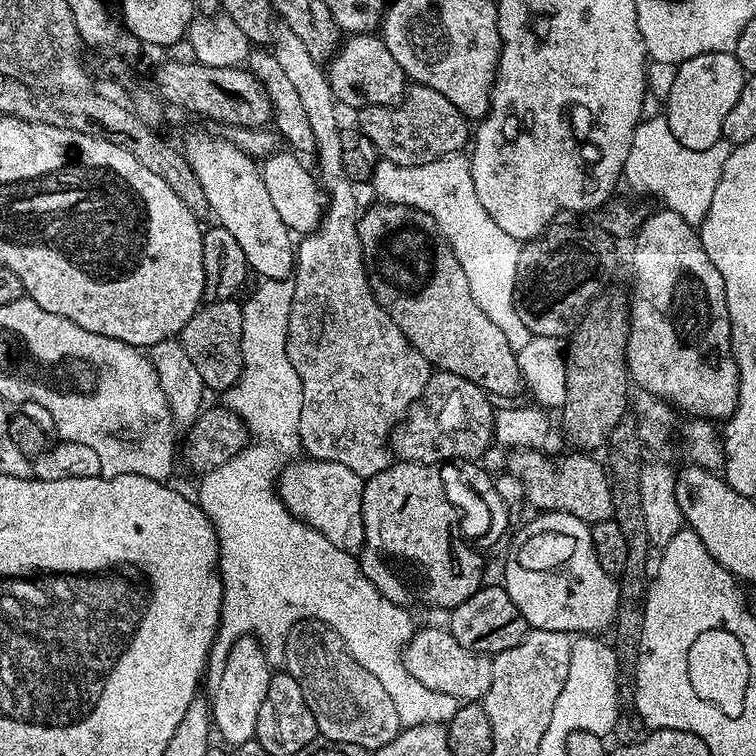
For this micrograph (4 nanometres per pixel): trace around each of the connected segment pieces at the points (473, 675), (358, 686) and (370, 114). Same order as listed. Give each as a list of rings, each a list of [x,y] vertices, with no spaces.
[[[444,626],[413,631],[411,640],[404,646],[402,663],[410,675],[418,678],[418,682],[430,690],[452,696],[461,702],[483,701],[486,690],[490,688],[491,659],[462,647]]]
[[[299,620],[288,631],[288,637],[284,640],[283,667],[296,679],[298,686],[302,686],[306,706],[310,706],[310,714],[314,714],[317,733],[328,739],[325,741],[336,746],[353,744],[356,748],[375,750],[389,744],[402,730],[398,710],[394,710],[394,702],[390,694],[386,694],[382,682],[378,682],[378,678],[374,678],[370,670],[354,662],[339,634],[321,620]]]
[[[413,83],[398,103],[369,104],[359,109],[355,116],[355,127],[362,134],[366,134],[366,138],[370,138],[370,142],[374,142],[377,153],[383,159],[394,162],[398,166],[426,166],[430,162],[438,162],[445,156],[460,152],[463,144],[465,143],[465,147],[470,140],[468,117],[460,113],[458,106],[454,106],[454,102],[450,102],[450,98],[438,94],[438,90],[434,90],[428,84]]]

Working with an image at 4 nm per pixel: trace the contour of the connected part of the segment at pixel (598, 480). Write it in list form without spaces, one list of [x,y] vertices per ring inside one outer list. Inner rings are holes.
[[[525,448],[511,453],[507,471],[517,476],[524,484],[527,503],[540,512],[569,512],[574,518],[591,526],[603,520],[613,519],[611,484],[605,465],[595,460],[592,454],[572,454],[561,460],[543,456],[543,451]]]

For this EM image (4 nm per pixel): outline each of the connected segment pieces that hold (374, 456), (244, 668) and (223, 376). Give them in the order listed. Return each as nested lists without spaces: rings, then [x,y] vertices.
[[[280,22],[272,29],[271,43],[276,44],[274,55],[282,66],[283,73],[302,98],[307,117],[310,118],[316,148],[315,171],[318,183],[326,193],[326,207],[321,224],[316,231],[305,235],[304,240],[294,248],[294,279],[292,280],[292,301],[290,302],[290,322],[288,323],[288,357],[298,370],[302,382],[302,410],[296,427],[298,444],[313,460],[342,462],[354,474],[365,478],[386,470],[393,463],[390,451],[390,437],[393,428],[404,419],[415,400],[420,399],[426,382],[433,374],[428,359],[417,350],[394,326],[390,314],[374,298],[368,285],[368,275],[364,273],[364,255],[358,242],[358,207],[356,208],[357,185],[349,180],[342,170],[342,125],[336,117],[338,101],[328,85],[325,69],[317,60],[310,58],[306,46],[298,39],[298,34]]]
[[[240,636],[230,646],[226,662],[215,677],[216,693],[210,696],[210,711],[214,732],[235,746],[253,739],[258,726],[258,710],[262,710],[262,698],[266,698],[266,686],[274,675],[268,659],[264,657],[264,648],[252,636]]]
[[[233,298],[205,303],[181,330],[178,337],[180,344],[202,376],[205,389],[227,390],[236,385],[236,379],[239,378],[240,370],[244,367],[240,353],[240,334],[243,326],[244,310],[241,301]]]

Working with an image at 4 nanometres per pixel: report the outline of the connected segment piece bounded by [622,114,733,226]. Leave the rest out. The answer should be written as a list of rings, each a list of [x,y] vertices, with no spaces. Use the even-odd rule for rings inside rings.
[[[658,114],[641,119],[640,125],[634,130],[634,142],[630,142],[630,154],[626,154],[626,166],[622,177],[623,183],[629,184],[640,196],[657,196],[664,200],[663,207],[669,212],[677,212],[686,223],[699,226],[706,218],[706,210],[710,210],[710,202],[714,202],[714,190],[718,190],[718,178],[722,178],[722,170],[726,166],[726,158],[730,158],[733,145],[720,139],[708,150],[695,152],[678,142],[670,132],[665,117]]]

